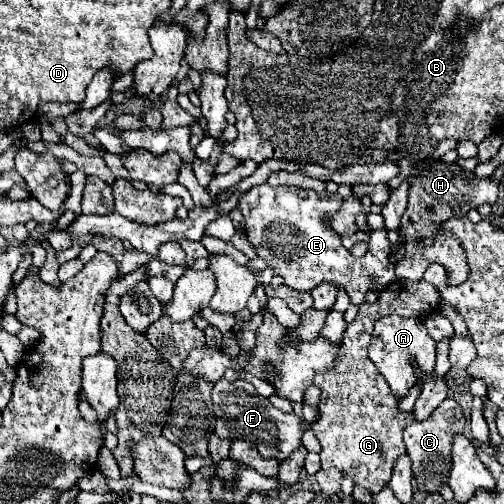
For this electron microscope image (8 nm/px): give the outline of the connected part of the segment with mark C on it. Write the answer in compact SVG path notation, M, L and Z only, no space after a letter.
M446 398L432 414L430 418L422 420L422 422L412 422L408 428L404 428L404 444L406 444L406 452L412 460L412 472L414 472L414 480L422 490L428 492L438 492L438 486L446 482L448 478L448 464L450 464L450 444L452 444L452 436L464 432L466 426L466 418L462 414L462 408L456 400Z

